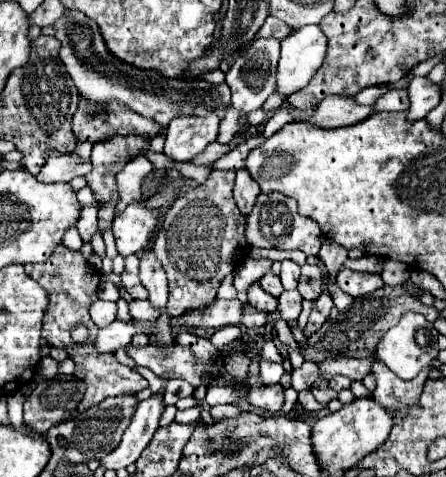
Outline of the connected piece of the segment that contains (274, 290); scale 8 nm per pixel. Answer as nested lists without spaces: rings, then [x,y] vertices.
[[[268,272],[268,274],[260,280],[260,286],[262,286],[262,290],[266,290],[268,294],[272,294],[274,298],[278,298],[278,296],[284,292],[284,288],[282,288],[282,284],[280,284],[280,278],[274,276],[272,272]]]

